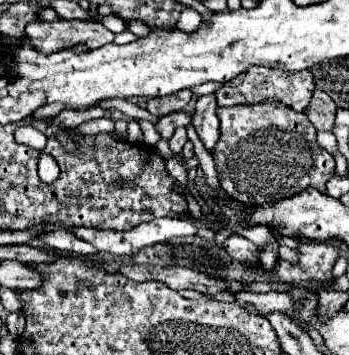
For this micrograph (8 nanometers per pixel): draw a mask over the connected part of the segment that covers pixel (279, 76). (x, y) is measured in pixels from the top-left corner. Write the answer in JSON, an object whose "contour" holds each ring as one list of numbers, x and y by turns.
{"contour":[[250,67,250,71,238,75,230,83,220,85,220,89,214,93,220,107,232,107,232,105,252,105,252,103,264,103,264,101,278,101,294,111,304,111,310,103,314,91,314,77,310,71,278,71,278,69,266,69,266,67]]}

